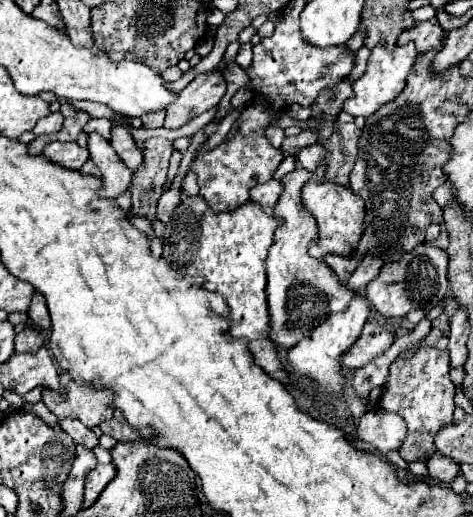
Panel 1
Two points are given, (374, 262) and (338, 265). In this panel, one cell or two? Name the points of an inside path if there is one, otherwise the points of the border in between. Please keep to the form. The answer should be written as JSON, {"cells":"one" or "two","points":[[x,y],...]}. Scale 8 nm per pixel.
{"cells":"two","points":[[345,286],[345,282],[349,279],[349,276],[351,276],[351,274],[358,268],[358,265],[360,265],[360,263],[363,261],[363,256]]}

